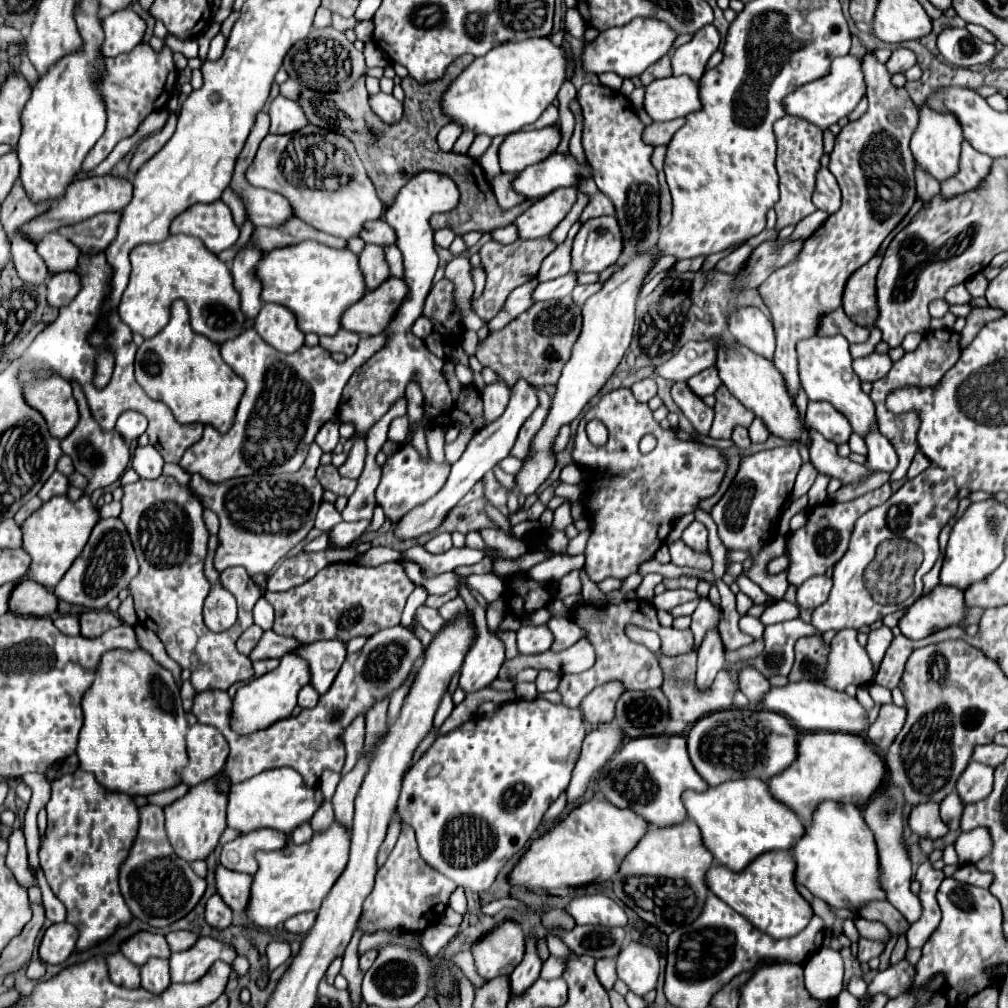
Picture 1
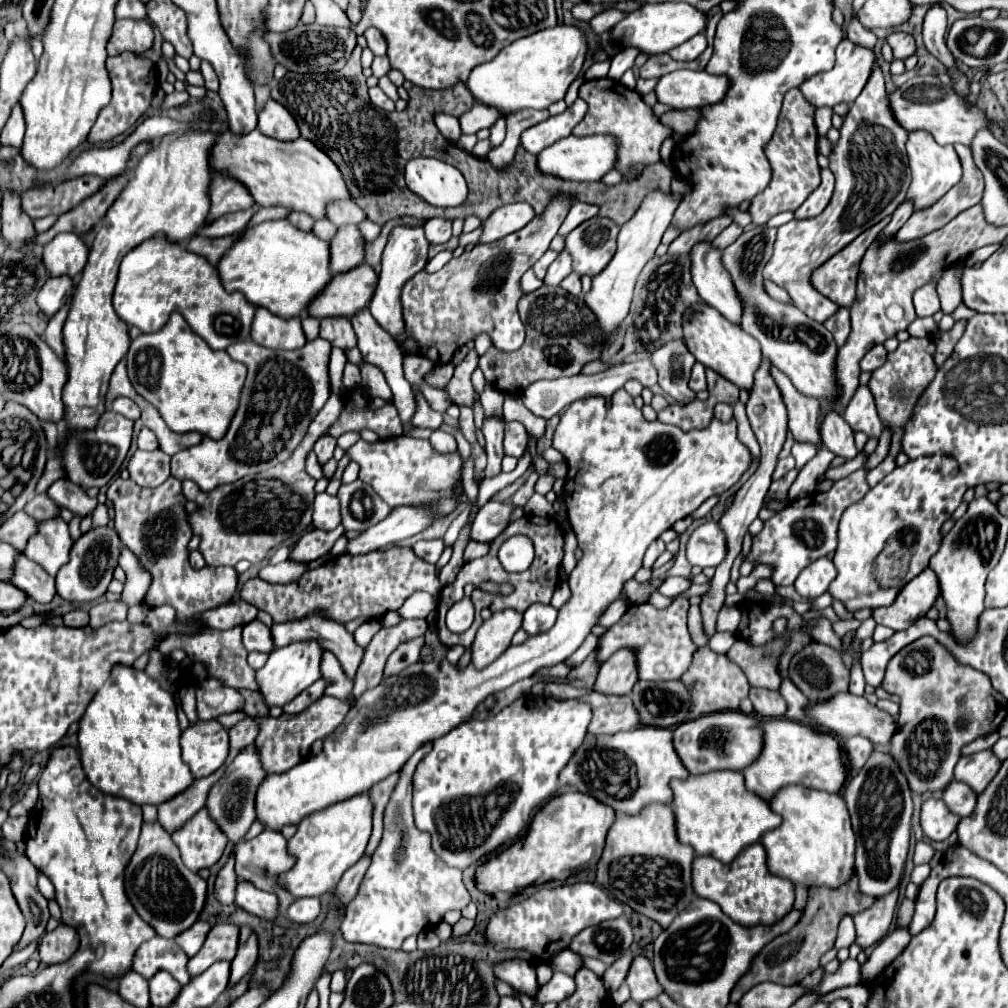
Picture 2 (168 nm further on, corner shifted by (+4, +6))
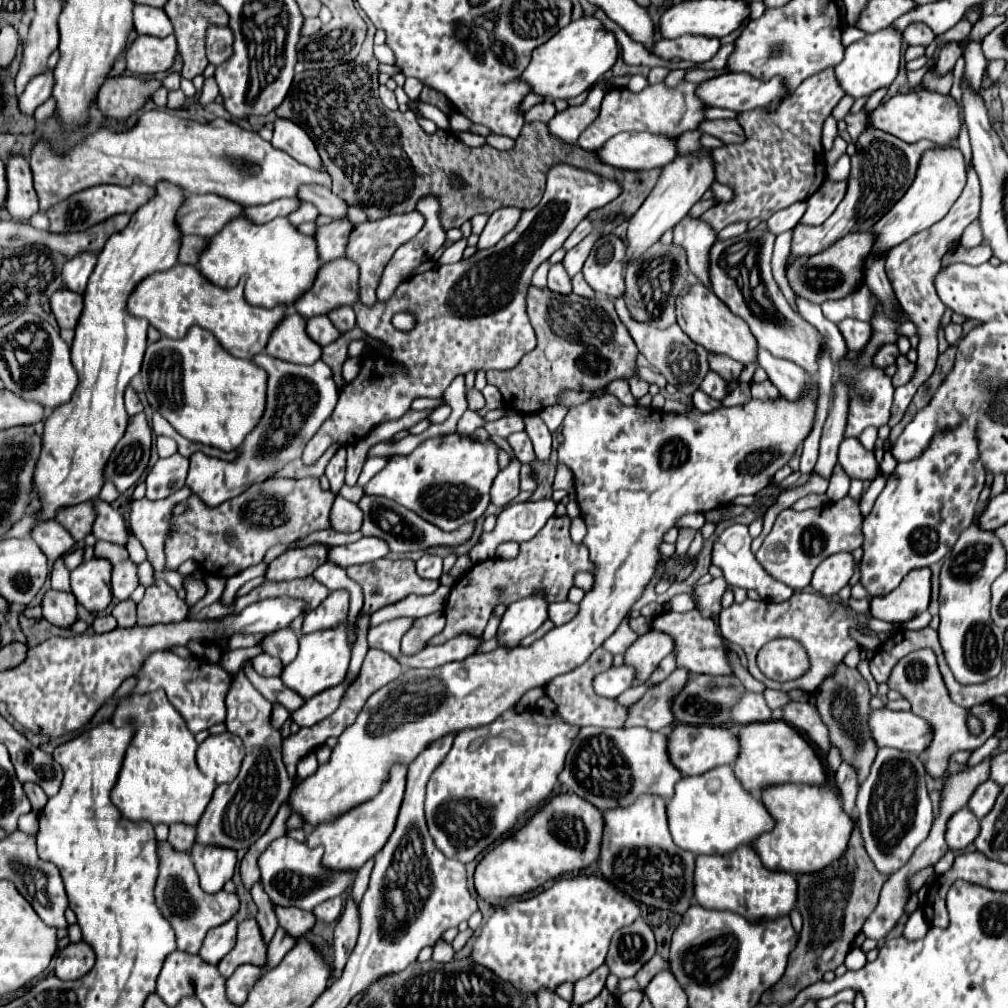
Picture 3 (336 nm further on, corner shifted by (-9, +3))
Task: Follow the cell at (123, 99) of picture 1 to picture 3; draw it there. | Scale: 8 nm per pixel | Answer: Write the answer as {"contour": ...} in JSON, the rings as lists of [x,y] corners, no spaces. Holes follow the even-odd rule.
{"contour":[[[113,77],[99,89],[97,103],[109,119],[125,119],[139,111],[153,91],[155,81],[143,81],[139,77]]]}

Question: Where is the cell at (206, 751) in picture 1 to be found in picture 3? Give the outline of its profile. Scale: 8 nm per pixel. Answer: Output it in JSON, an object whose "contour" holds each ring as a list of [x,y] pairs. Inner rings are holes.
{"contour":[[[229,731],[221,735],[209,735],[197,749],[199,769],[219,785],[231,783],[237,777],[243,757],[243,741]]]}

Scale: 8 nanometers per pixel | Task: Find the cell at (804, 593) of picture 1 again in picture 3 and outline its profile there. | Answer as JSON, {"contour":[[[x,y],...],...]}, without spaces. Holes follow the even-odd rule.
{"contour":[[[851,553],[831,555],[815,569],[811,587],[825,597],[833,597],[849,583],[853,571],[855,571],[855,561]]]}

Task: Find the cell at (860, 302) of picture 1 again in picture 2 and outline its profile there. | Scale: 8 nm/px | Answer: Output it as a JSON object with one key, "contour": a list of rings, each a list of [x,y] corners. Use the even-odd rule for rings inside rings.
{"contour":[[[891,215],[880,221],[880,224],[868,228],[856,242],[848,244],[836,258],[830,258],[826,266],[820,266],[816,274],[812,274],[812,284],[820,294],[836,302],[838,306],[850,308],[856,300],[856,278],[860,270],[860,262],[868,250],[868,246],[876,240],[880,230],[891,220]]]}

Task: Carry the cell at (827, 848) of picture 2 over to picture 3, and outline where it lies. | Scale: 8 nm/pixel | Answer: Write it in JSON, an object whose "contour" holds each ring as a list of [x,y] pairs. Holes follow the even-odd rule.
{"contour":[[[769,785],[761,791],[761,803],[775,819],[775,827],[769,833],[759,835],[751,847],[759,853],[761,863],[767,869],[797,873],[813,873],[835,861],[845,851],[849,833],[853,831],[853,819],[841,813],[841,801],[837,793],[825,785]]]}

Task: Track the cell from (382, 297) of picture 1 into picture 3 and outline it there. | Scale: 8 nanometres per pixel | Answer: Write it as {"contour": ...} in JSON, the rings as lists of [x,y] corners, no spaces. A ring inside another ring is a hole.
{"contour":[[[347,257],[323,263],[315,283],[293,303],[293,309],[309,319],[315,315],[327,315],[341,305],[353,305],[359,301],[357,277],[357,265]]]}

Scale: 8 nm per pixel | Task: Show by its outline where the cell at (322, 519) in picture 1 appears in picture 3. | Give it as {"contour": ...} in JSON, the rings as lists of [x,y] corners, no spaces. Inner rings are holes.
{"contour":[[[337,497],[331,509],[331,527],[341,533],[359,531],[363,523],[363,513],[357,503],[351,503],[343,497]]]}

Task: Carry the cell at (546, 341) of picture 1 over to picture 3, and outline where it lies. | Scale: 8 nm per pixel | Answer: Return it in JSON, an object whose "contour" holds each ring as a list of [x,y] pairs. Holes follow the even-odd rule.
{"contour":[[[531,285],[527,289],[527,315],[535,327],[537,347],[509,371],[487,371],[487,383],[501,391],[505,407],[531,415],[557,405],[559,393],[565,389],[595,391],[615,379],[629,379],[635,375],[639,351],[629,331],[621,325],[613,301],[603,297],[585,299],[573,293],[559,295]]]}

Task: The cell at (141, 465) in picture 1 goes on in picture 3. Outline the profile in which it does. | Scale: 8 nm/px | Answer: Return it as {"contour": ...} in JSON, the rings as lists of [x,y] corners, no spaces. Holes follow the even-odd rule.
{"contour":[[[179,453],[167,457],[167,459],[159,459],[155,463],[155,467],[149,471],[147,475],[147,499],[155,501],[155,499],[165,499],[169,495],[173,495],[175,491],[179,491],[185,485],[185,477],[187,477],[187,469],[189,469],[189,459],[181,457]]]}

